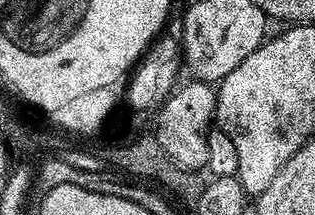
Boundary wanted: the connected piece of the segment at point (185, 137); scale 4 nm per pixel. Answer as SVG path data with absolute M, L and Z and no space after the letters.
M190 79L187 82L187 85L179 84L157 108L156 116L158 118L154 121L154 133L158 136L158 145L166 152L167 159L175 161L180 167L179 170L202 171L206 169L206 160L208 159L208 139L206 137L210 134L216 121L214 108L218 99L213 84L197 79Z

